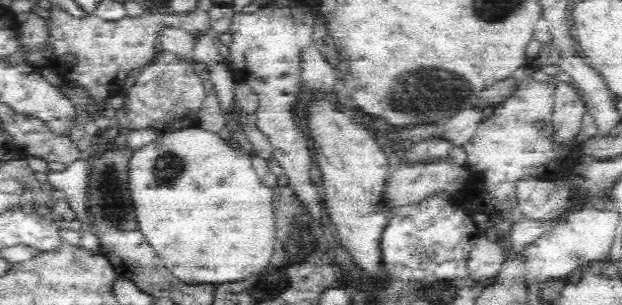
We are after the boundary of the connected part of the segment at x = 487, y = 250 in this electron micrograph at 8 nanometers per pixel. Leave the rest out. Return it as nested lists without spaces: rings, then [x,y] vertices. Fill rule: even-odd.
[[[482,232],[475,240],[467,267],[472,278],[478,282],[488,283],[499,273],[505,258],[504,247],[489,240]]]

